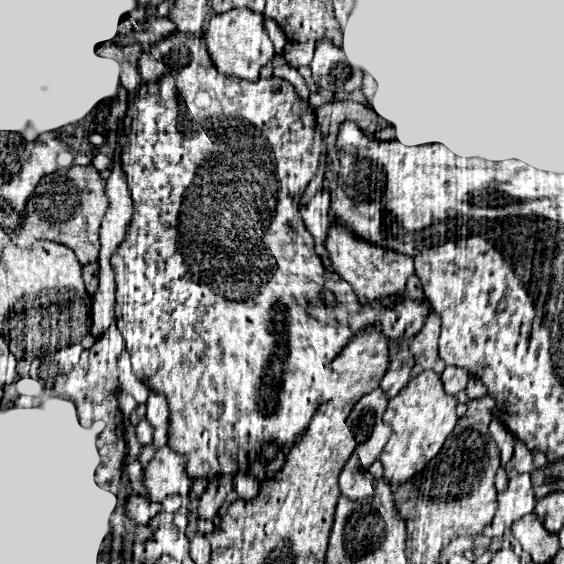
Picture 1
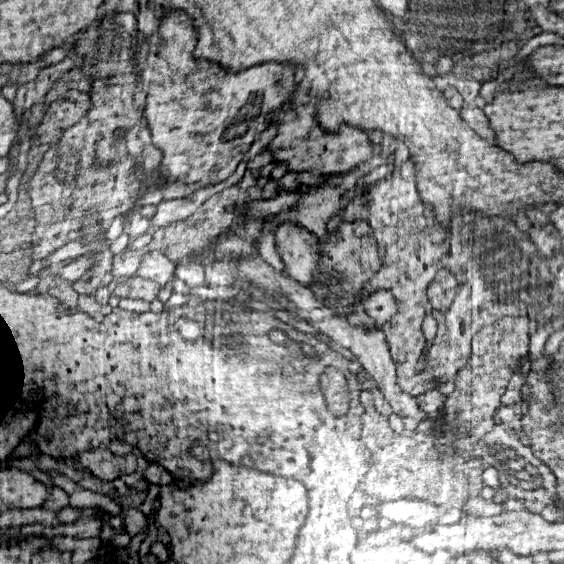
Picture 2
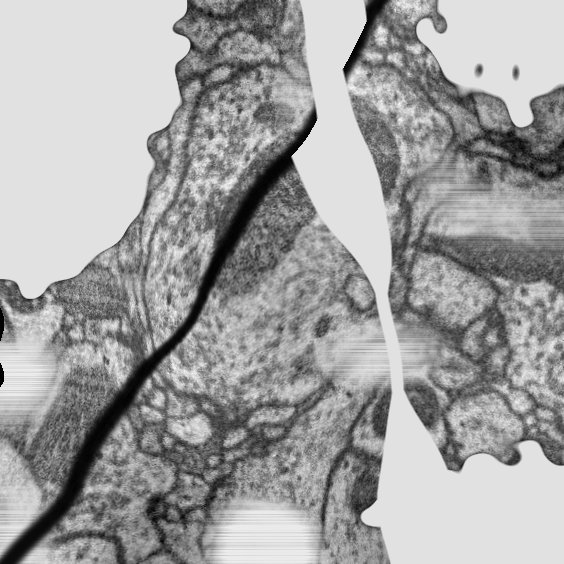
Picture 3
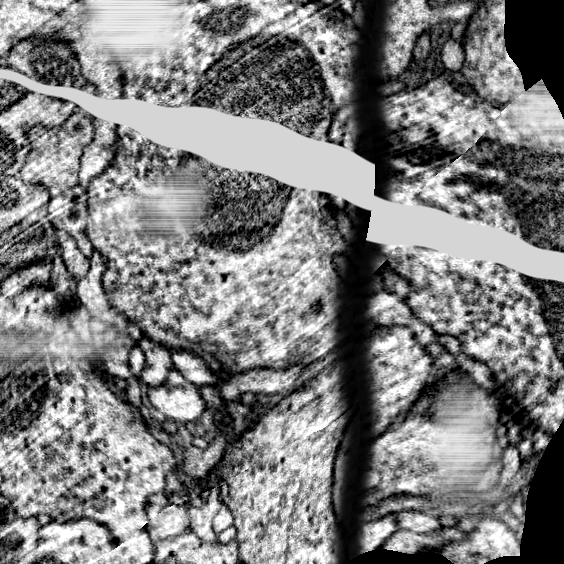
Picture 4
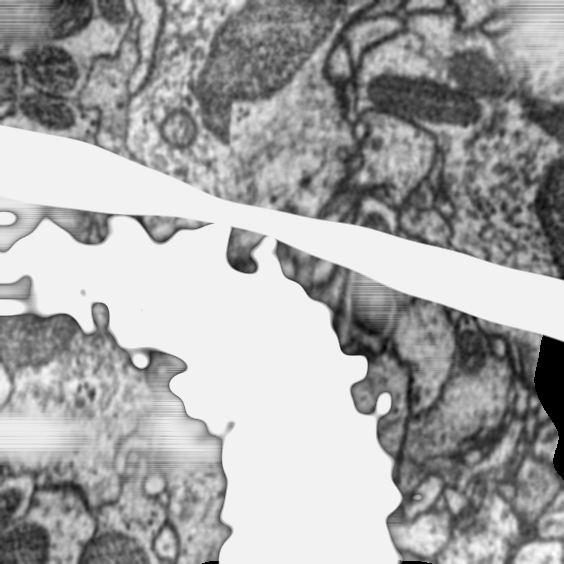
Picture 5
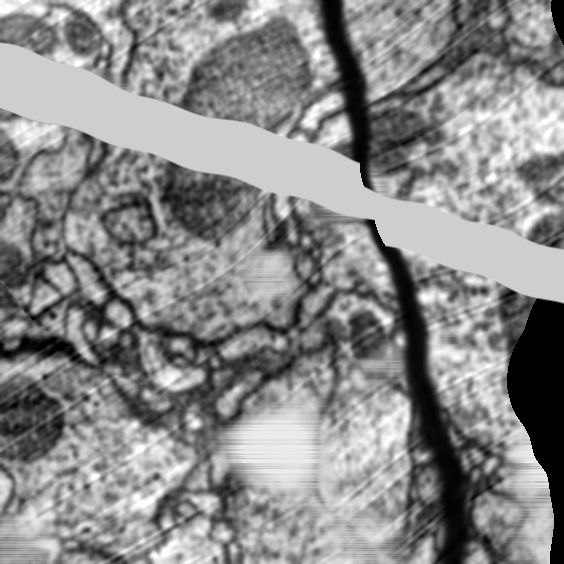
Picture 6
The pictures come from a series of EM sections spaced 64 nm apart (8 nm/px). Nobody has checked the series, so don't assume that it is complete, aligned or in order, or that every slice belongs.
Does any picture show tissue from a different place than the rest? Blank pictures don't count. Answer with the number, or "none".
2

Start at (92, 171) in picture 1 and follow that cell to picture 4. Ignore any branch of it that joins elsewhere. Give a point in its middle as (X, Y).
(55, 154)

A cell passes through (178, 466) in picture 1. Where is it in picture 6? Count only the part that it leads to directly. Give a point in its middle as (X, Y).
(166, 377)

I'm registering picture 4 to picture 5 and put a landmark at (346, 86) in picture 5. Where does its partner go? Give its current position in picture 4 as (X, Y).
(330, 217)

